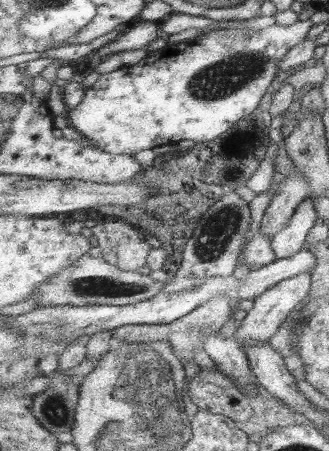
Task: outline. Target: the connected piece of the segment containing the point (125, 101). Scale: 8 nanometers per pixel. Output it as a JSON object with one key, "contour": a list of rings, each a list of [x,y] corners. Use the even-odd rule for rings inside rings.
{"contour":[[[307,20],[286,27],[274,24],[252,35],[229,37],[225,33],[215,37],[211,33],[204,33],[191,41],[166,45],[161,50],[147,54],[145,59],[133,66],[122,66],[116,71],[100,75],[92,87],[86,90],[79,106],[66,111],[65,115],[86,142],[112,154],[135,155],[143,149],[176,145],[179,141],[213,141],[261,105],[261,99],[280,70],[278,63],[293,47],[307,39],[311,29],[313,21]]]}

